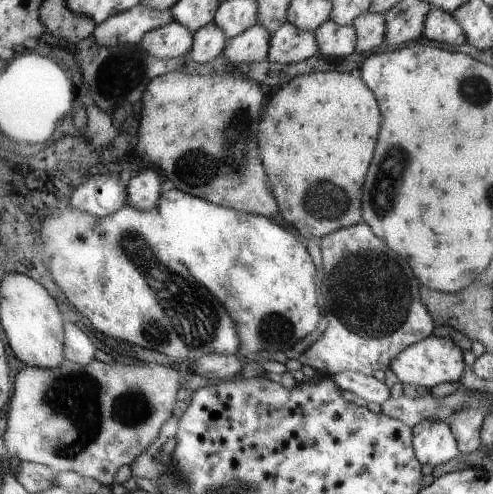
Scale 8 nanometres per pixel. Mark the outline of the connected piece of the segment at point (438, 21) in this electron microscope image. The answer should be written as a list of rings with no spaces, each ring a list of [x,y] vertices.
[[[432,9],[429,12],[422,37],[451,46],[460,46],[468,39],[465,29],[454,20],[453,13],[444,12],[442,9]]]

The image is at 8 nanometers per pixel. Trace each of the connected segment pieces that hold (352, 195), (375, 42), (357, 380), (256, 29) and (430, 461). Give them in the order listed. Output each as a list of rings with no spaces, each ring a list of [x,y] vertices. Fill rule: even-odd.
[[[311,72],[306,76],[302,75],[290,80],[286,86],[278,88],[272,94],[270,108],[266,108],[266,120],[262,120],[262,128],[258,130],[258,140],[262,140],[262,164],[266,164],[266,172],[270,172],[270,188],[274,188],[273,194],[278,196],[277,202],[284,222],[298,231],[304,240],[310,238],[320,240],[321,237],[329,235],[331,232],[363,222],[362,184],[364,184],[364,176],[366,176],[370,160],[372,160],[380,122],[382,122],[382,116],[380,116],[378,102],[374,98],[372,90],[368,90],[368,86],[360,78],[354,78],[351,72]]]
[[[370,11],[353,20],[352,28],[357,30],[357,44],[354,52],[371,53],[373,49],[380,48],[385,42],[386,17],[383,14],[370,14]]]
[[[340,372],[334,374],[334,381],[341,390],[350,390],[355,396],[366,399],[366,402],[384,404],[390,398],[390,388],[375,377],[364,376],[359,372]]]
[[[261,24],[248,28],[236,38],[229,38],[224,56],[234,66],[258,64],[269,56],[272,33]]]
[[[422,420],[414,426],[413,431],[417,460],[422,465],[426,464],[434,469],[458,457],[461,452],[448,421]]]

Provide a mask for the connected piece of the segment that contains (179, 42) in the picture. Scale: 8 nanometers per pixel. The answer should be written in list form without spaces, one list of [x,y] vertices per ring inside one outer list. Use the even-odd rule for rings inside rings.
[[[170,22],[158,30],[148,32],[139,42],[146,54],[164,58],[172,65],[175,58],[186,54],[193,46],[193,32],[186,25]]]

